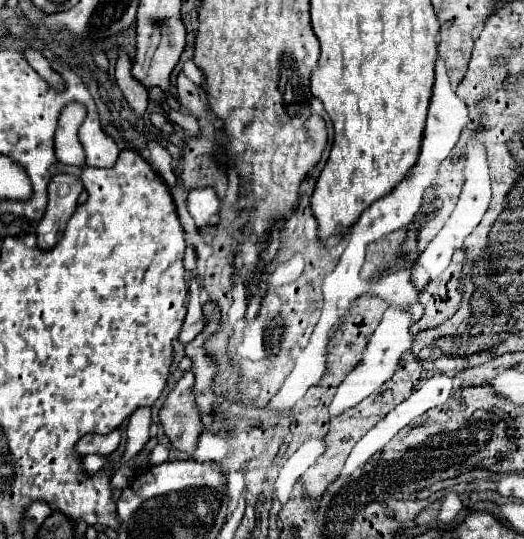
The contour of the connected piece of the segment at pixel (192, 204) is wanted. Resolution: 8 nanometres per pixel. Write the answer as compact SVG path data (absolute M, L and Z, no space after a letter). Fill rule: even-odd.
M212 187L190 191L186 205L188 205L188 213L194 217L198 227L210 225L220 211L220 199L216 197L216 191Z

